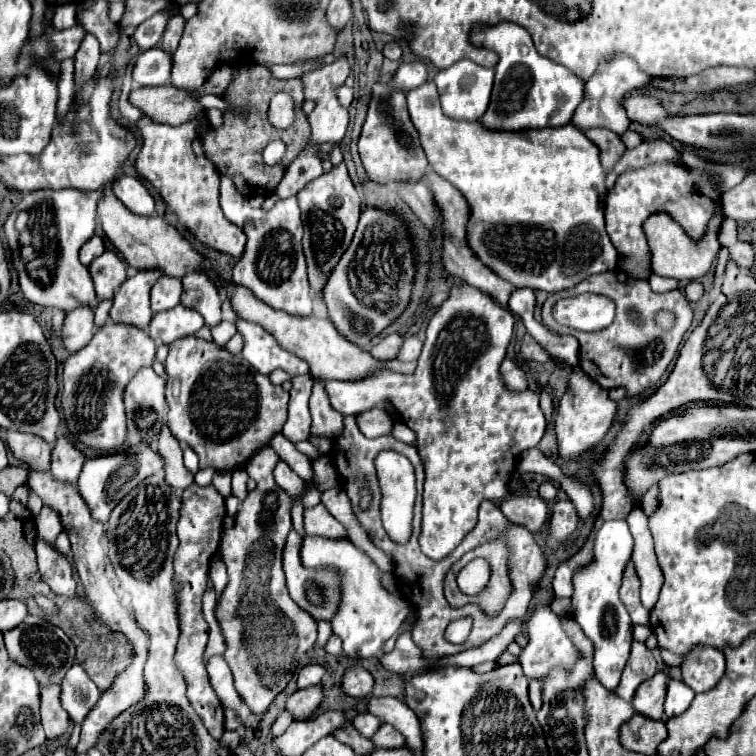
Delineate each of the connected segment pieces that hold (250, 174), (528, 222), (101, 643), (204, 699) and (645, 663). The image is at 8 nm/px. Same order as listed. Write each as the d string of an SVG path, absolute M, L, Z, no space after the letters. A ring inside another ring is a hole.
M242 65L242 67L232 69L232 81L230 81L228 89L224 91L222 99L228 101L230 105L240 105L244 109L244 113L224 111L224 125L220 125L216 129L208 129L202 135L204 153L208 155L208 159L216 165L216 169L222 175L228 175L234 181L236 189L244 197L256 197L256 195L264 195L266 191L268 193L274 191L276 185L280 183L286 167L298 157L298 153L308 143L310 125L308 125L306 115L300 111L300 105L304 101L302 81L300 79L274 79L264 65L246 65L246 67ZM278 91L290 93L294 103L296 103L296 121L288 129L276 129L270 121L266 123L268 103L270 103L272 95ZM276 137L286 143L286 155L278 165L272 165L266 169L266 163L262 161L262 151ZM266 175L268 175L268 183L266 183Z
M432 81L416 87L416 89L410 89L406 93L408 97L408 111L410 111L410 117L412 117L412 123L416 127L416 131L420 133L420 143L422 143L422 149L426 153L426 159L430 163L430 169L436 171L440 177L444 177L446 181L450 181L462 195L464 199L468 201L468 207L470 207L470 219L468 219L468 225L466 225L466 239L468 239L468 247L472 249L472 253L482 261L482 265L486 265L492 273L496 273L498 277L506 279L508 283L512 283L514 287L530 287L530 289L542 289L542 291L548 291L548 293L554 293L554 291L560 291L560 289L568 289L576 283L580 283L584 277L592 275L592 273L602 273L602 271L608 271L608 269L614 269L616 267L616 247L612 245L606 229L604 229L604 195L608 189L612 189L616 185L616 179L628 171L628 169L642 169L642 167L648 167L648 165L654 165L654 163L682 163L682 157L680 153L666 141L644 141L640 147L636 149L628 149L624 153L624 157L616 163L614 171L606 173L600 165L600 157L598 157L598 147L588 141L588 137L584 133L580 133L572 123L568 125L562 125L562 127L544 127L544 129L524 129L524 131L500 131L500 129L488 129L480 123L468 123L468 121L454 121L450 117L446 117L442 113L442 105L440 105L440 97L438 97L438 89Z
M56 597L56 605L58 605L58 613L56 613L56 627L60 627L76 645L76 661L80 665L84 665L86 673L92 677L92 681L98 685L98 689L106 689L114 675L118 671L122 671L124 667L128 667L128 663L132 661L132 649L130 643L126 641L124 635L120 633L112 633L110 629L106 629L104 625L100 625L94 615L92 609L88 609L88 605L84 605L82 599L64 599L64 597Z
M192 483L182 493L182 509L178 519L178 551L174 555L174 579L178 585L176 603L178 603L178 621L180 621L180 639L174 655L176 669L182 673L186 681L186 697L194 711L200 715L204 727L214 739L220 739L224 733L224 707L216 697L206 667L202 663L202 655L208 643L208 623L202 617L202 593L206 591L208 581L208 565L214 553L218 551L220 535L222 535L222 519L226 515L224 497L216 491L214 485L200 487Z
M634 641L630 659L626 663L626 669L622 673L618 687L614 689L614 695L624 701L632 701L638 685L642 681L650 679L656 673L656 669L658 669L658 663L656 663L652 651L642 641Z

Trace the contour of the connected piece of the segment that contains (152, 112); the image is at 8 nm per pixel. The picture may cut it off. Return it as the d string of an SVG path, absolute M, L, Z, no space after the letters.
M174 85L134 89L130 91L128 101L152 121L166 125L182 125L204 113L202 105L190 95L190 91L176 89Z

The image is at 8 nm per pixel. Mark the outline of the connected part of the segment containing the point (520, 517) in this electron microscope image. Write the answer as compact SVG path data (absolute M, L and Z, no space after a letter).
M508 495L500 503L500 511L506 515L508 521L516 525L528 527L532 533L546 525L548 521L548 505L540 497L530 495Z

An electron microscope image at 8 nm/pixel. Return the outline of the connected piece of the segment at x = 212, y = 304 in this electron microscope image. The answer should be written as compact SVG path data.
M188 273L186 277L182 277L182 283L184 283L182 305L198 311L208 327L216 327L222 321L220 311L222 301L212 281L204 273Z

